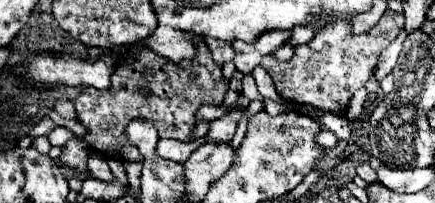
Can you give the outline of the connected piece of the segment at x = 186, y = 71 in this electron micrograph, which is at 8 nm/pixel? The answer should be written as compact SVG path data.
M200 45L196 59L186 59L180 65L172 65L166 59L146 51L136 61L122 61L112 73L112 87L98 91L86 87L74 101L78 119L88 129L84 141L90 149L104 157L118 161L140 161L142 153L136 145L126 141L126 125L134 117L142 117L154 123L158 137L170 137L178 141L192 141L194 115L200 105L220 105L228 91L228 83L222 79L222 67L214 63L210 49Z

